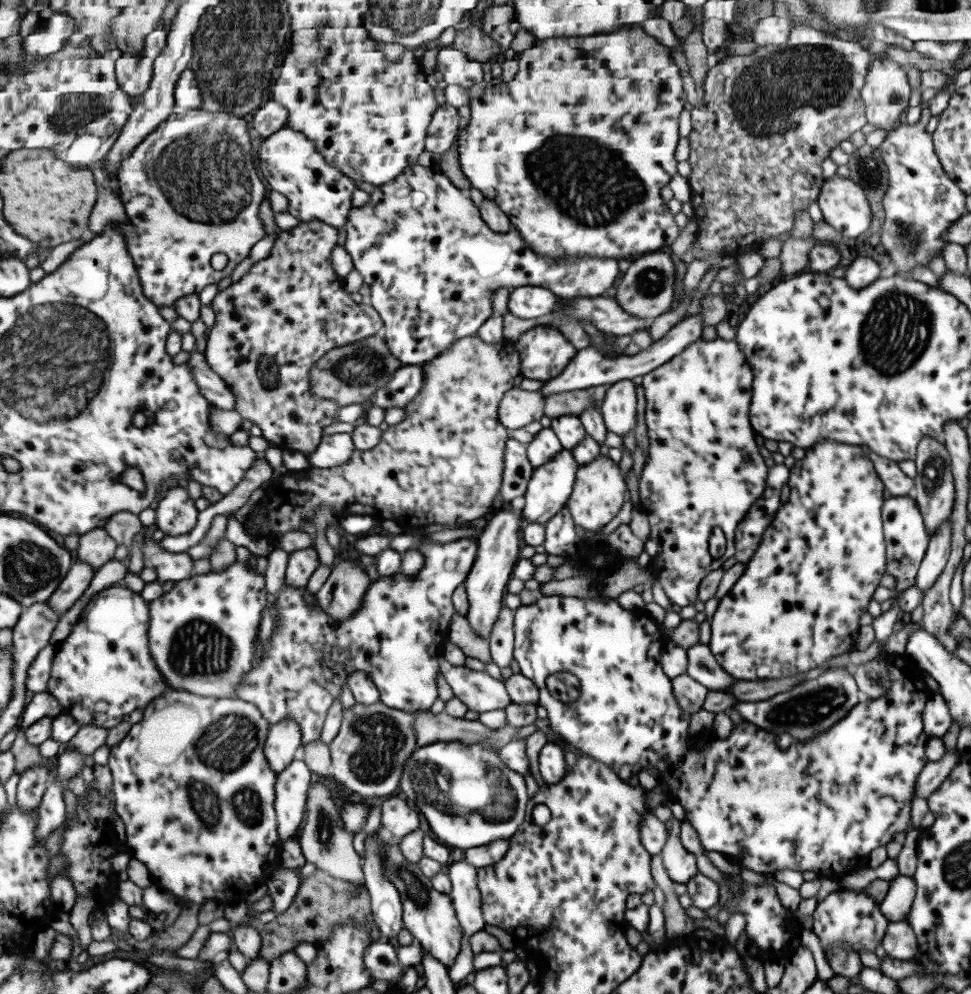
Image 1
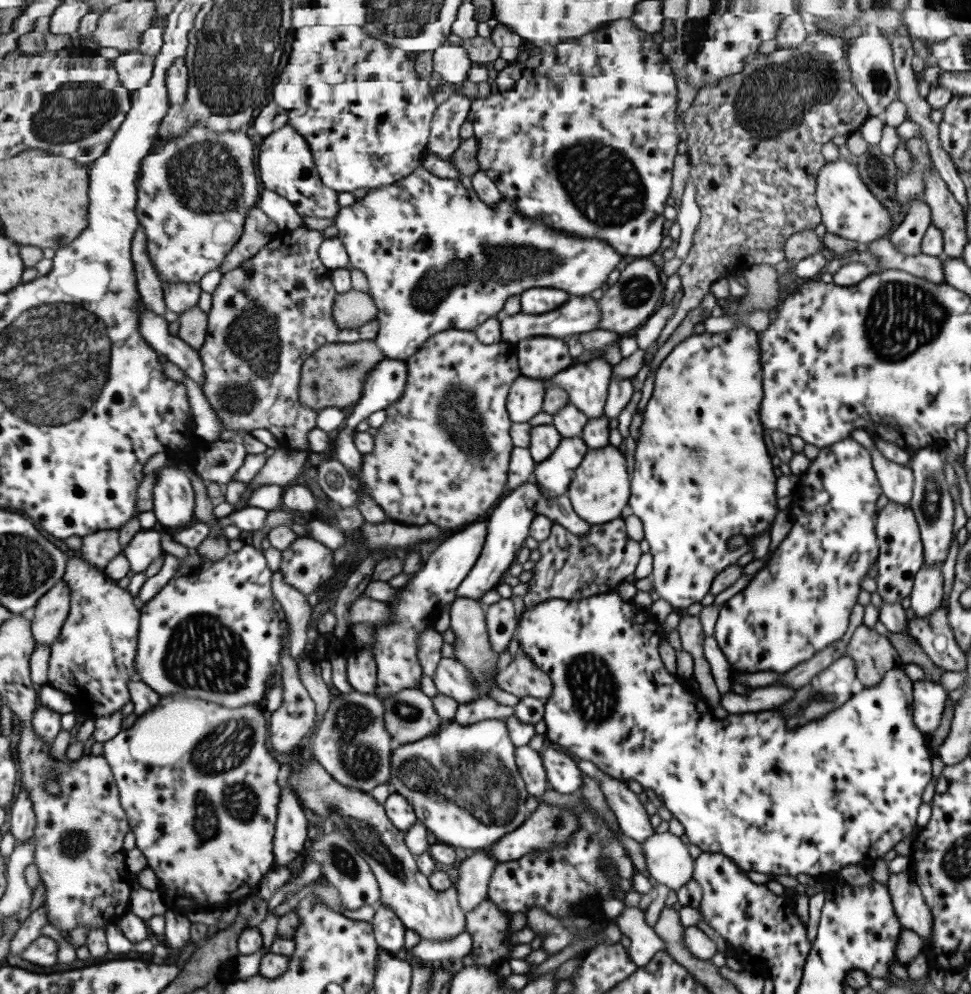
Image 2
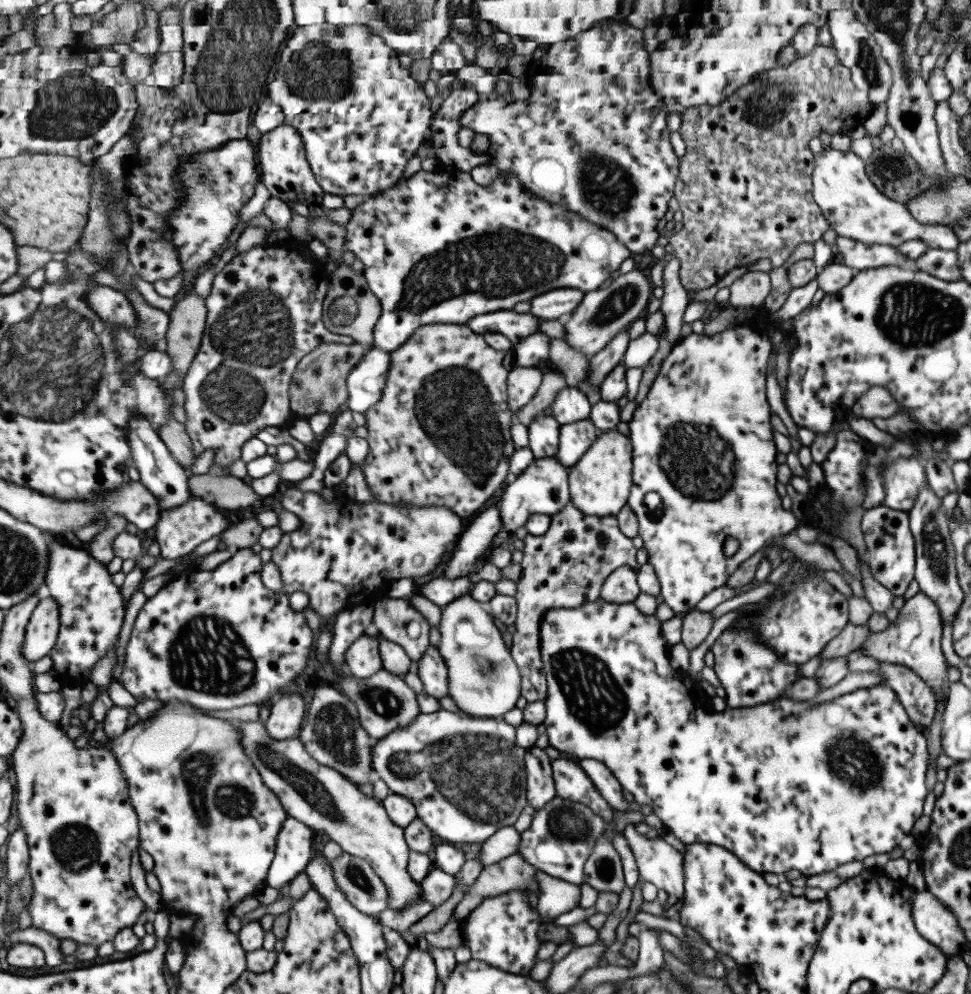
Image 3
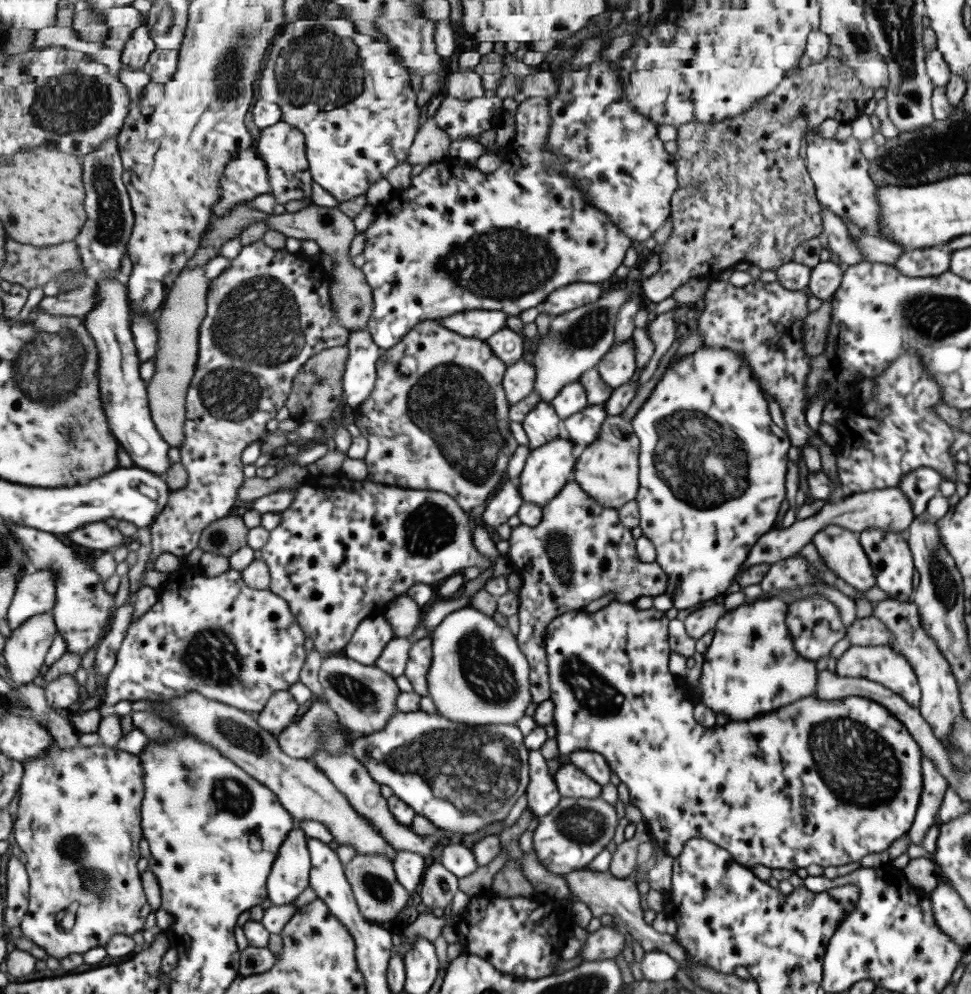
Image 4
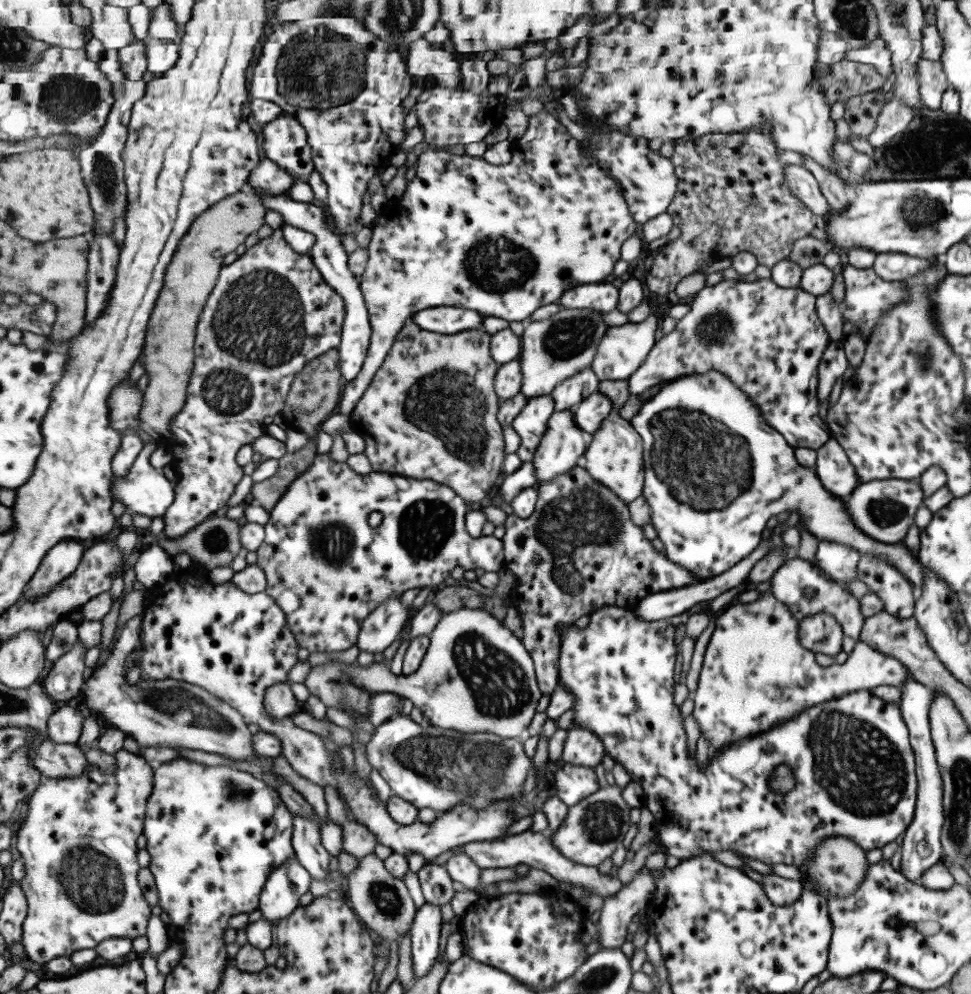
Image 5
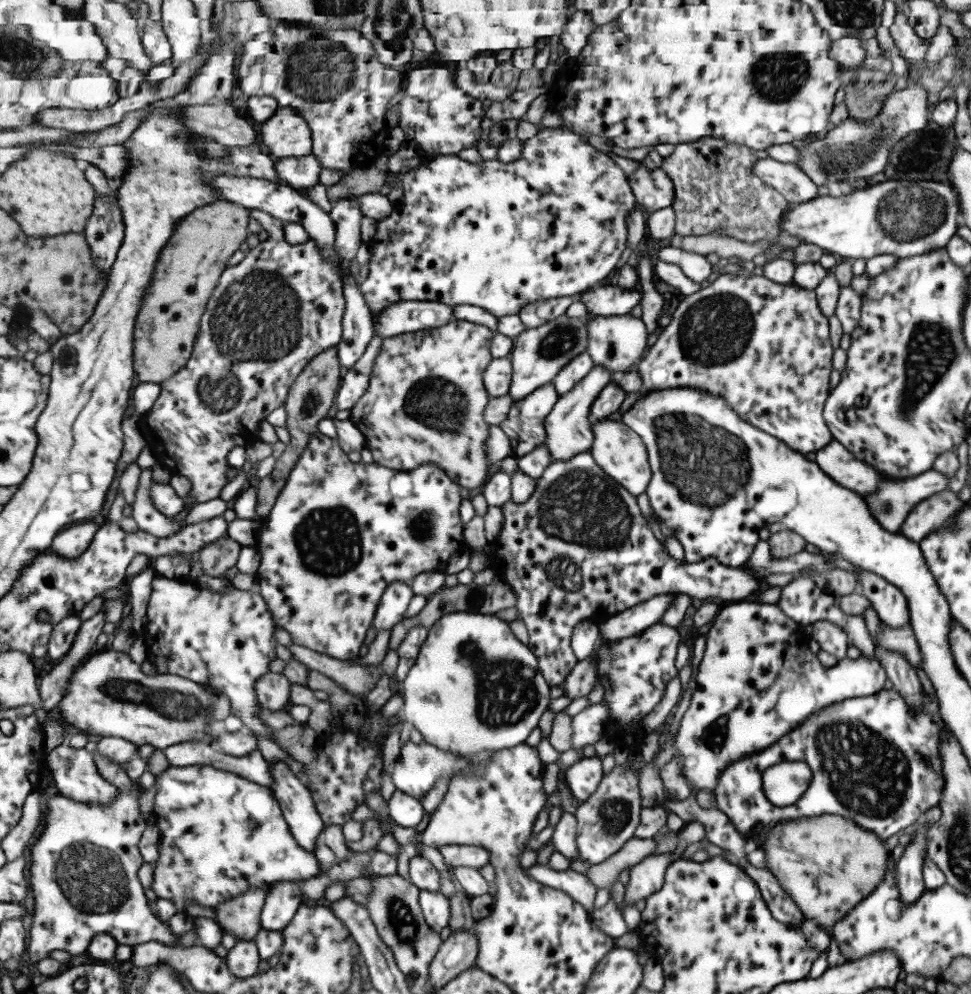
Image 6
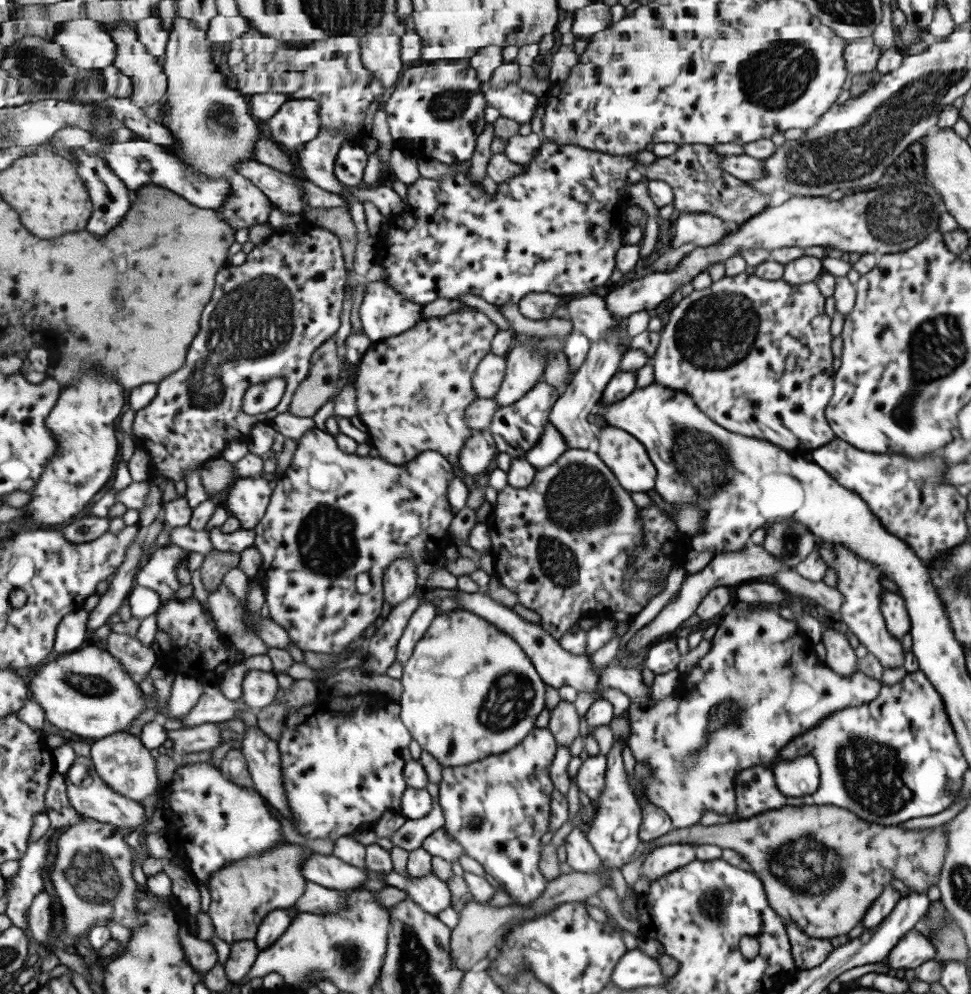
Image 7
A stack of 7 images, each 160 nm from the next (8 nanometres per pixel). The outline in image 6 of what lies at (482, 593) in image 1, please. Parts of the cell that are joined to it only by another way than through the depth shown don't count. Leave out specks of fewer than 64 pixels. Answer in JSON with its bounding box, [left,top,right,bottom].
[543,365,610,462]

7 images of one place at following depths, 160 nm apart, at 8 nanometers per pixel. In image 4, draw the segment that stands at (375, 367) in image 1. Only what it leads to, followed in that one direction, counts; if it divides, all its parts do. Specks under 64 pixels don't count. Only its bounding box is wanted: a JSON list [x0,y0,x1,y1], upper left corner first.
[286,346,350,425]

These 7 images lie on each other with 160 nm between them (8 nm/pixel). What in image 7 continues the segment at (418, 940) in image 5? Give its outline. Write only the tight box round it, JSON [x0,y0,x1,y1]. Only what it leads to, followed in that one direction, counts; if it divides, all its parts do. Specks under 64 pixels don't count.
[408,873,452,916]

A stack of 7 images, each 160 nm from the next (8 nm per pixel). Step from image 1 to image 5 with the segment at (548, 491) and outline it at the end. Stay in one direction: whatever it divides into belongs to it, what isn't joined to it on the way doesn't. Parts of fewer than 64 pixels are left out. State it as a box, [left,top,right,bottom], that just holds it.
[574,391,615,437]

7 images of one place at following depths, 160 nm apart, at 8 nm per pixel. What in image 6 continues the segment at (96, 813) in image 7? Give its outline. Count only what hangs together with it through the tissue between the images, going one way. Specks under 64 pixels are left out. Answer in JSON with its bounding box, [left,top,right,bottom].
[49,744,120,804]

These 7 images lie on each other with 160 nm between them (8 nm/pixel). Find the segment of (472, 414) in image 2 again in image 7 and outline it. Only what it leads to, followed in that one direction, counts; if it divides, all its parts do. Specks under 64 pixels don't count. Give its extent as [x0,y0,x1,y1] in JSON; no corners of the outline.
[355,305,499,478]

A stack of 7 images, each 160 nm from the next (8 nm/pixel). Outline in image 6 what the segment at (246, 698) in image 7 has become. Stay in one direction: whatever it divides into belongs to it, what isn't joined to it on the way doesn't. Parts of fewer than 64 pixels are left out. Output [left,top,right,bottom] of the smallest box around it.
[257,672,291,711]

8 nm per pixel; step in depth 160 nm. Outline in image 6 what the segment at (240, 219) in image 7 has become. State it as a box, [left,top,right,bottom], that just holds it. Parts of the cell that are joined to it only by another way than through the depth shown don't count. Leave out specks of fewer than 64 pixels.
[142,208,346,511]

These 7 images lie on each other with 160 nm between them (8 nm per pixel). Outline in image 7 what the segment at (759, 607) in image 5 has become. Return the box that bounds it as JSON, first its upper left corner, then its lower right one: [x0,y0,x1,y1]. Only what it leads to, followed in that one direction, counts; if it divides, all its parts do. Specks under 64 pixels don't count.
[589,605,881,829]

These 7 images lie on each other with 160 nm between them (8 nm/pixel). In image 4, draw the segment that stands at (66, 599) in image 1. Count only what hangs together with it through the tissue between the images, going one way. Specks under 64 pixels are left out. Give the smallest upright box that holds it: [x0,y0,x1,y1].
[2,613,58,684]

